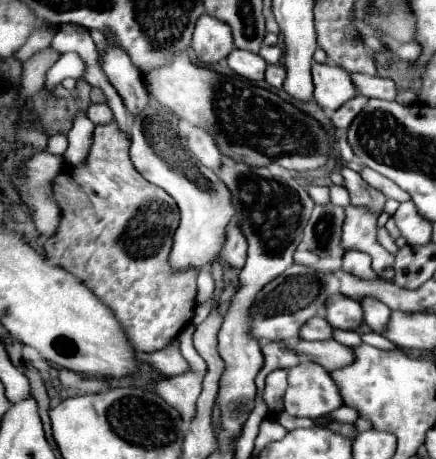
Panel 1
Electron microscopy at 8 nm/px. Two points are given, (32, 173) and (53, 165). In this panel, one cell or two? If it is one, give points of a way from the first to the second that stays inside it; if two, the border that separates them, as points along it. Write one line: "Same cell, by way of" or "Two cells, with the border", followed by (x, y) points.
Same cell, by way of (35, 174)

